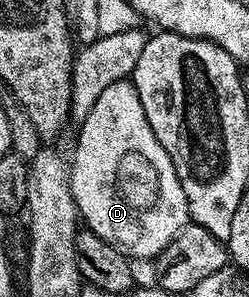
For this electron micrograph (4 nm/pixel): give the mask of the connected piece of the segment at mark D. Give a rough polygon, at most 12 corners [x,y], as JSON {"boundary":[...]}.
{"boundary":[[130,80],[78,126],[88,230],[156,258],[189,221]]}

